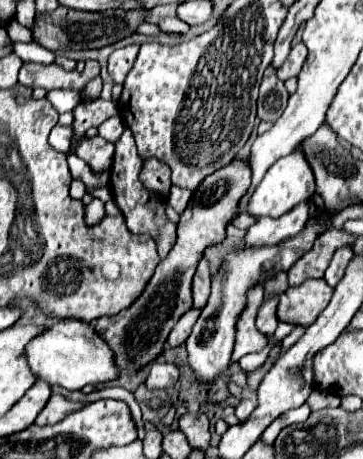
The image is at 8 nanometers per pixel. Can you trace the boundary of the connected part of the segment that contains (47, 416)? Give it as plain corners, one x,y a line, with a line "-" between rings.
62,395
50,397
48,403
46,403
46,407
44,407
44,409
40,411
40,415
36,417
36,423
38,423
38,425
56,423
56,421
60,421
60,417
66,417
68,411
78,409
78,407
82,407
82,403
72,403
72,401
64,399

